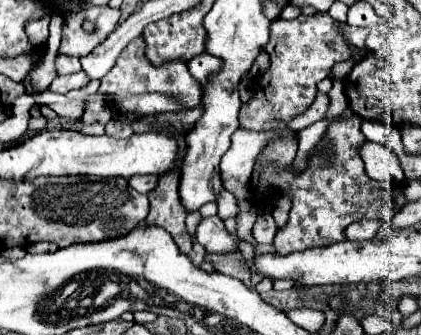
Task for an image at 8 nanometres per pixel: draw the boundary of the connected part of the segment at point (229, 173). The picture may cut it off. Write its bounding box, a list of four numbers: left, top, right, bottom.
[221,129,275,249]

